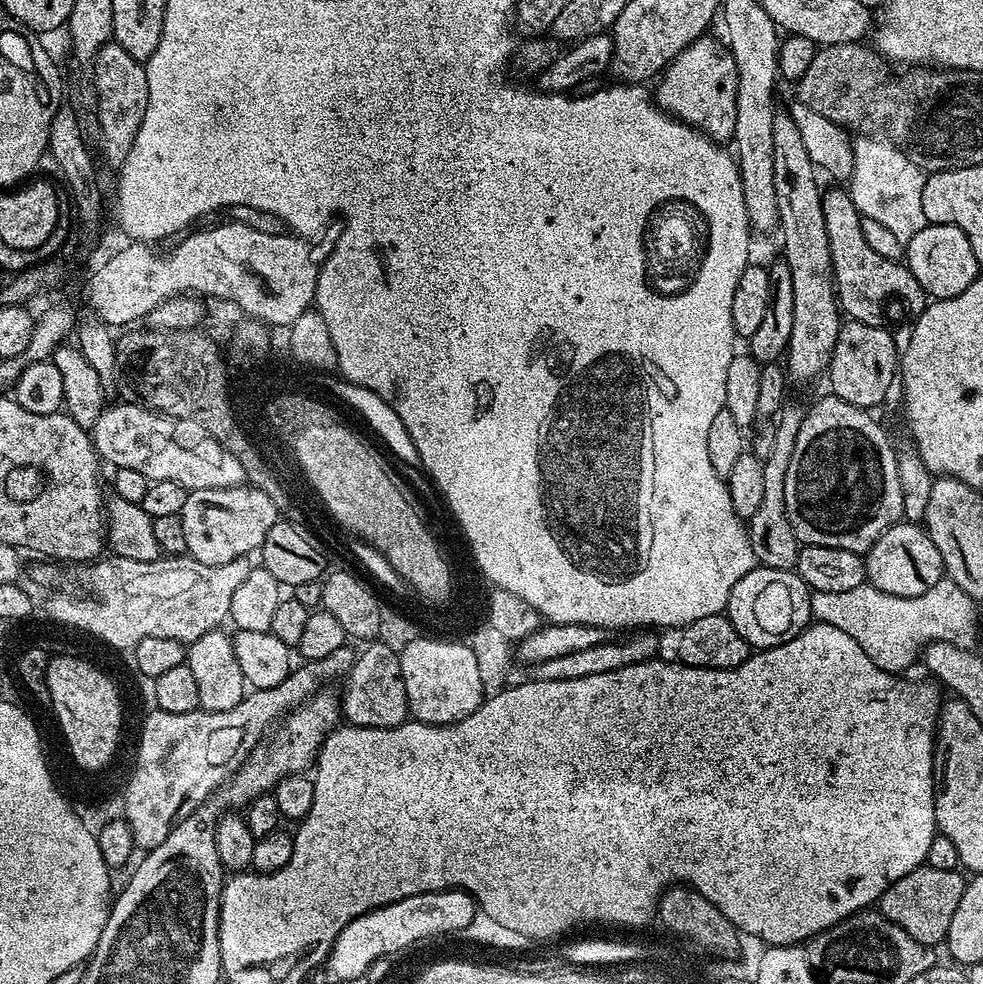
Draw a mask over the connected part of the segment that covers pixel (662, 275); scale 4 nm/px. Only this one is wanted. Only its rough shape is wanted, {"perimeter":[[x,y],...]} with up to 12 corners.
{"perimeter":[[664,196],[640,224],[644,288],[688,296],[712,252],[712,216]]}

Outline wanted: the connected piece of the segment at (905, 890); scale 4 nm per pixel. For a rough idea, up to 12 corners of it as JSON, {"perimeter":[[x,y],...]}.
{"perimeter":[[916,868],[880,894],[878,910],[910,938],[947,941],[966,883]]}

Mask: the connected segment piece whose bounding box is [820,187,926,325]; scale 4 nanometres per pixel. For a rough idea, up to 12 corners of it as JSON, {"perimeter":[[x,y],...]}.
{"perimeter":[[847,187],[820,198],[845,317],[883,325],[926,294],[907,263],[870,250]]}

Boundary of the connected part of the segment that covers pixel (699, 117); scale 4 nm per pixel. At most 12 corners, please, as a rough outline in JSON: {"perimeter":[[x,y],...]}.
{"perimeter":[[696,39],[659,77],[659,107],[711,140],[735,134],[735,58]]}

